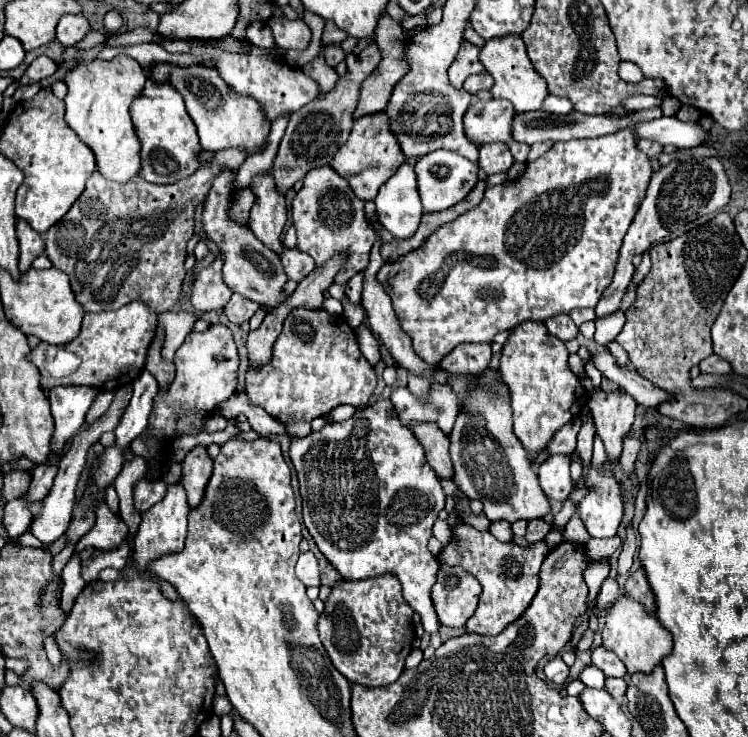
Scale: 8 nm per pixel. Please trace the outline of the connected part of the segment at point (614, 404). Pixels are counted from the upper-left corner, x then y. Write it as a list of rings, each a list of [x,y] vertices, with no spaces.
[[[592,394],[588,406],[594,416],[596,434],[604,442],[608,462],[618,462],[624,446],[624,436],[628,436],[634,424],[636,402],[628,394]]]

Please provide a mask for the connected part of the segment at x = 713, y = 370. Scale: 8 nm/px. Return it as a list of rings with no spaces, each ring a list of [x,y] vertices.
[[[716,354],[708,356],[706,360],[700,362],[700,372],[708,372],[708,374],[728,374],[732,372],[730,364],[726,364],[726,360],[718,358]]]

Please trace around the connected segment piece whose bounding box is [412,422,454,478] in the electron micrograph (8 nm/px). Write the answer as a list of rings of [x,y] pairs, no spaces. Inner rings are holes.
[[[418,422],[418,426],[412,428],[414,436],[418,438],[418,442],[424,446],[426,450],[426,460],[430,462],[430,466],[434,468],[434,472],[438,476],[450,478],[452,470],[452,460],[450,460],[450,440],[446,434],[442,434],[442,430],[438,430],[438,426],[434,426],[434,422]]]

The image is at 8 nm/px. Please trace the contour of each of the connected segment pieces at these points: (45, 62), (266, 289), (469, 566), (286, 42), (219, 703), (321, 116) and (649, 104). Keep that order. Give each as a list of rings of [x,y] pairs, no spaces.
[[[38,56],[24,72],[24,76],[20,78],[20,84],[34,84],[34,82],[42,82],[50,76],[54,76],[54,72],[58,70],[58,64],[54,60],[50,60],[48,56]]]
[[[220,168],[220,174],[214,178],[214,184],[204,200],[202,226],[206,238],[216,244],[216,248],[224,258],[224,282],[228,284],[228,288],[248,300],[276,306],[278,301],[286,298],[282,294],[282,286],[286,284],[288,278],[282,270],[278,256],[272,256],[272,252],[262,242],[258,242],[258,238],[252,234],[252,230],[246,224],[240,224],[230,218],[230,208],[234,202],[234,188],[232,188],[234,178],[236,178],[234,170]]]
[[[456,512],[456,524],[452,528],[452,540],[442,548],[438,554],[440,564],[448,566],[462,566],[466,572],[474,574],[474,578],[482,584],[482,596],[478,602],[478,612],[466,622],[466,632],[470,634],[482,634],[482,636],[496,636],[514,622],[530,604],[538,590],[538,572],[542,566],[542,560],[548,554],[548,546],[544,542],[536,542],[530,546],[520,546],[516,542],[504,544],[496,540],[490,532],[480,532],[466,524],[458,512]]]
[[[274,20],[274,22],[268,22],[268,26],[272,28],[276,46],[282,50],[304,50],[310,44],[310,28],[302,20]]]
[[[215,695],[212,703],[212,712],[219,717],[229,715],[233,709],[227,696]]]
[[[368,44],[362,50],[350,52],[345,59],[348,64],[348,78],[338,80],[336,88],[328,92],[328,96],[316,100],[314,104],[304,106],[302,110],[294,112],[290,116],[286,134],[280,142],[278,156],[274,160],[274,180],[280,194],[286,194],[286,190],[292,188],[292,184],[306,176],[308,170],[330,162],[330,158],[336,154],[336,150],[348,140],[348,134],[352,130],[352,112],[358,102],[358,92],[362,80],[380,64],[380,50],[376,44]]]
[[[632,96],[632,98],[626,98],[626,102],[622,102],[622,106],[626,110],[644,110],[644,108],[654,108],[654,106],[660,106],[662,100],[658,96]]]

